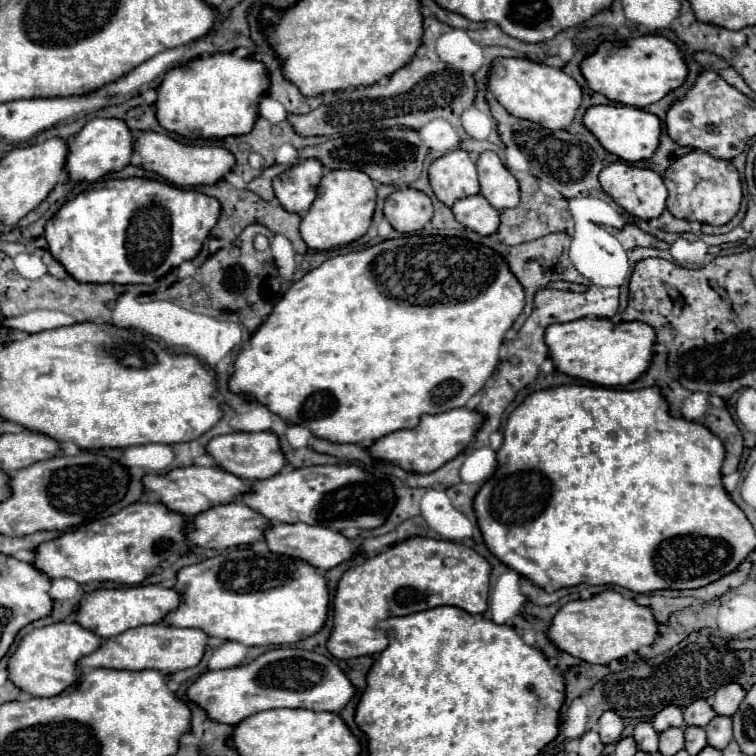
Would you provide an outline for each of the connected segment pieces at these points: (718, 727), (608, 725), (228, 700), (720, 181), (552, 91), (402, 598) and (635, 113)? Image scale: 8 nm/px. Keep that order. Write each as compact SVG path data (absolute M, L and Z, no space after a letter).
M714 717L706 727L708 745L714 749L724 749L726 743L732 741L732 719L730 717Z
M606 711L598 719L598 733L600 733L604 745L618 743L620 737L622 737L622 729L624 729L624 723L622 723L622 719L614 711Z
M280 647L266 651L256 661L224 671L208 671L190 685L188 697L214 721L238 725L242 719L276 707L304 707L312 711L342 711L354 697L356 687L346 673L326 655Z
M690 151L676 159L664 173L668 187L668 211L684 221L726 225L740 209L742 183L736 167L726 159L716 159L704 151Z
M496 59L488 75L488 89L510 111L510 115L534 121L552 131L572 125L578 107L582 105L582 87L562 69L534 63L530 59Z
M412 537L396 543L344 573L334 599L334 631L328 649L336 659L382 653L388 647L388 637L380 623L394 615L410 615L440 605L454 605L480 615L488 607L490 573L492 565L482 555L454 541Z
M630 105L590 107L584 115L584 125L596 135L596 139L608 153L612 153L628 163L650 159L660 145L662 123L654 113L650 113L646 109L638 109L638 107L630 107Z

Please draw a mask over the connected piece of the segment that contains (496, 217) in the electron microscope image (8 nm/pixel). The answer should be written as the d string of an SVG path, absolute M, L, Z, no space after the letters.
M484 195L458 199L458 203L452 205L452 213L458 223L480 235L492 235L500 225L500 213L484 199Z

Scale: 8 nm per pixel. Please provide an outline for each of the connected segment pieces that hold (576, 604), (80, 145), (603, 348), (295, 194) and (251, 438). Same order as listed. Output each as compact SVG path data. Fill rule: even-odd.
M604 591L588 601L570 601L554 617L548 637L552 643L588 663L608 665L622 659L628 653L636 653L642 647L650 647L658 637L658 623L650 607L642 607L632 599L624 599L616 591Z
M96 117L84 125L78 137L70 143L70 153L66 159L66 171L72 181L98 181L108 173L122 171L130 165L134 155L134 135L126 121Z
M584 317L570 323L556 323L546 329L546 345L550 349L550 357L558 371L590 381L594 385L602 387L624 387L632 381L636 381L652 363L654 357L654 343L656 343L656 331L648 323L642 321L620 321L614 323L610 319L600 317Z
M304 159L274 179L274 193L280 205L292 213L304 213L316 199L316 187L324 175L318 159Z
M272 431L220 435L220 437L214 437L206 449L222 469L226 469L242 479L248 479L248 481L274 477L276 473L280 473L286 467L286 457L280 449L280 441L278 441L276 433L272 433Z

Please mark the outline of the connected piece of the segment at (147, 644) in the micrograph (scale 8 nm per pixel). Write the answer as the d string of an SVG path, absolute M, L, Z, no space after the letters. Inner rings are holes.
M164 623L140 625L120 633L114 639L106 639L98 651L80 659L78 667L108 667L108 669L130 669L130 671L156 669L170 675L182 669L196 667L204 657L208 639L210 637L202 629L180 629Z

